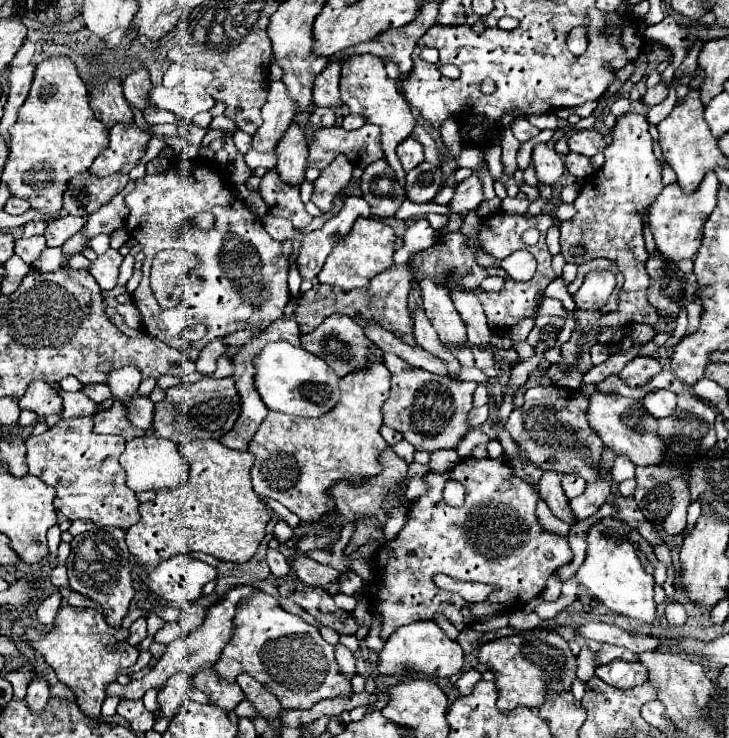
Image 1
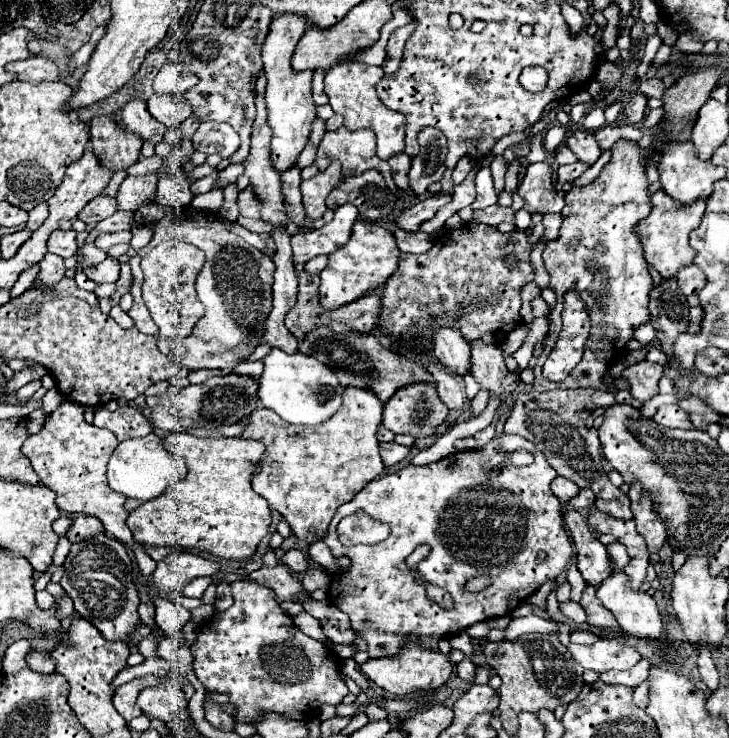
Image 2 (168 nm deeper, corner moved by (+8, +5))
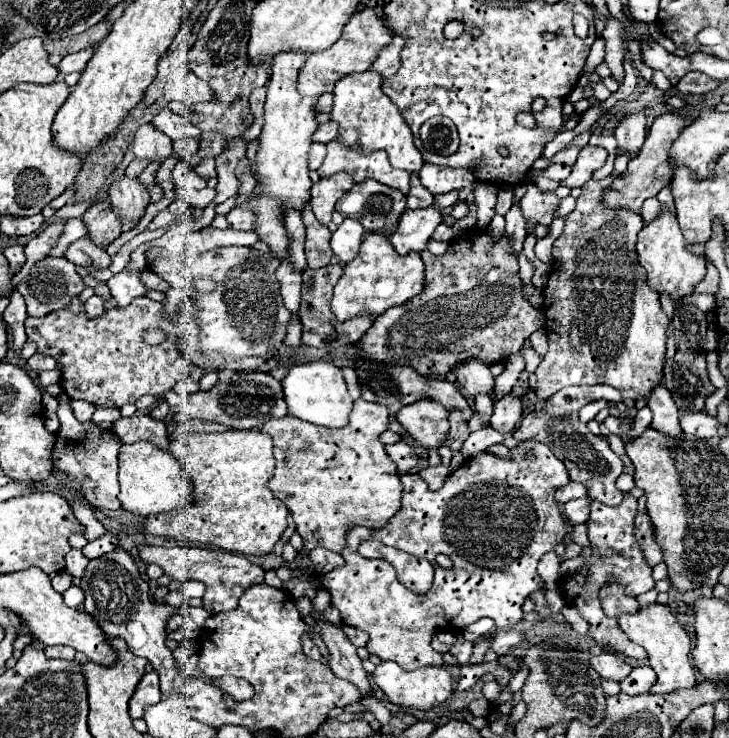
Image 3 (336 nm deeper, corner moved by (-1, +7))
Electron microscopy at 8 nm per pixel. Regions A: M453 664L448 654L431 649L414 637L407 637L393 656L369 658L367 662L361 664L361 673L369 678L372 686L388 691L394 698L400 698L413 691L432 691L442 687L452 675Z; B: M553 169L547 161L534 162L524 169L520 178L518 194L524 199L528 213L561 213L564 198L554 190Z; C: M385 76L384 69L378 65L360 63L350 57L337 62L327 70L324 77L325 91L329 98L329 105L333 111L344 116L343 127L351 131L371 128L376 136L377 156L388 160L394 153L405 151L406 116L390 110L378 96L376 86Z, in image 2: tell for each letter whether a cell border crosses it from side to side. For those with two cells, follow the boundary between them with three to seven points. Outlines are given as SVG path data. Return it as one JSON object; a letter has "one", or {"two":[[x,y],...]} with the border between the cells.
{"A":"one","B":"one","C":"one"}

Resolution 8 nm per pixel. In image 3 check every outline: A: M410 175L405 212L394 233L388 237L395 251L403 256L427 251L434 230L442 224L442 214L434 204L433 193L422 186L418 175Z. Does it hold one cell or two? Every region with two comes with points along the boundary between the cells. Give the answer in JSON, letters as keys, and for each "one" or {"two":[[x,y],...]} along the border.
{"A":{"two":[[434,204],[421,208],[406,209]]}}

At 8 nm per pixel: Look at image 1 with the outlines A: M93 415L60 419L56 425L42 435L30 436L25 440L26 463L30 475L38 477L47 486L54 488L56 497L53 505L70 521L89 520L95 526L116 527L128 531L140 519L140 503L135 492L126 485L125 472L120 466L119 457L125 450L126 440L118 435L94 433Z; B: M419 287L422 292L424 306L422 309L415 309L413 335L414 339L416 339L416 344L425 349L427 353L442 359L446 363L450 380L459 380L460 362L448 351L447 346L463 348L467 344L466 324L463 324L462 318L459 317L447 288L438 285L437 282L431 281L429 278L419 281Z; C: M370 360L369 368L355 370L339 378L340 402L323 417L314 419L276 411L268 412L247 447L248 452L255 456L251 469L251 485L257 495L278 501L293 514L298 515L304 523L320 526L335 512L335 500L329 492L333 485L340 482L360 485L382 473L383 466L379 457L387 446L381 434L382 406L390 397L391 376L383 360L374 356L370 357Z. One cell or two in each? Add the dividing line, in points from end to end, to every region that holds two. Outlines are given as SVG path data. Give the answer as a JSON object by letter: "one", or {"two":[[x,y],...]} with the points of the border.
{"A":"one","B":{"two":[[423,308],[423,312],[439,340],[446,346]]},"C":"one"}

